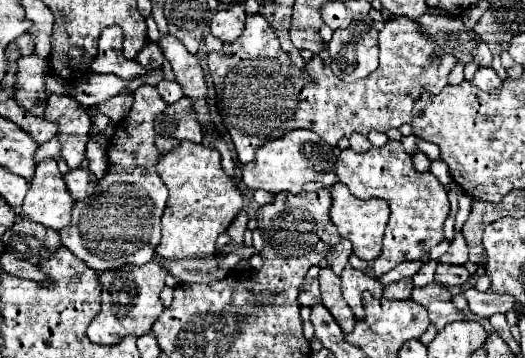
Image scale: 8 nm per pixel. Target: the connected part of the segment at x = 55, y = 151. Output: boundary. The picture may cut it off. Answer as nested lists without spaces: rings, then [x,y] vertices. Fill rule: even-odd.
[[[52,138],[50,142],[44,142],[38,148],[38,154],[34,155],[35,164],[42,162],[44,158],[58,158],[58,154],[60,154],[60,140]]]

